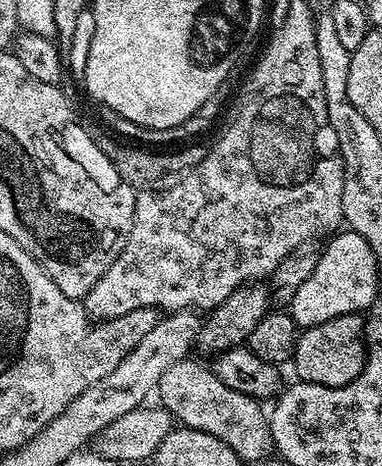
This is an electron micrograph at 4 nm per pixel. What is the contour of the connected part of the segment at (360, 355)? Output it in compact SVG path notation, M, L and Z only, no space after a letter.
M358 314L333 317L333 321L321 321L321 325L306 328L295 340L294 378L305 383L326 387L349 385L349 381L359 376L366 360L364 316Z

